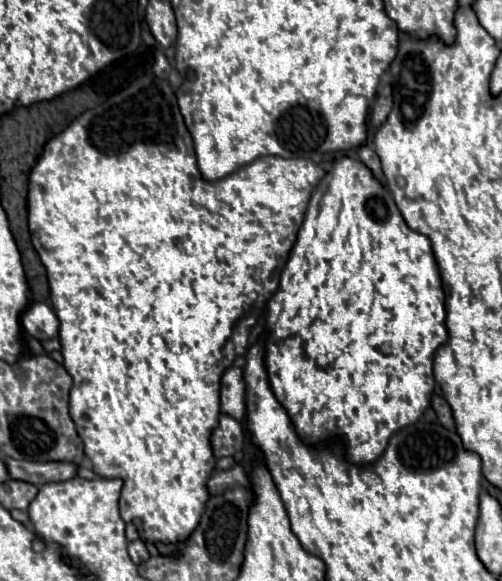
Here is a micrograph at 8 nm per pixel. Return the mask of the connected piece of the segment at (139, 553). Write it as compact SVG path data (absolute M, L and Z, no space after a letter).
M141 539L129 543L129 557L131 557L133 563L137 563L137 565L149 559L149 551L147 551L147 547L145 547L145 543L143 543Z

